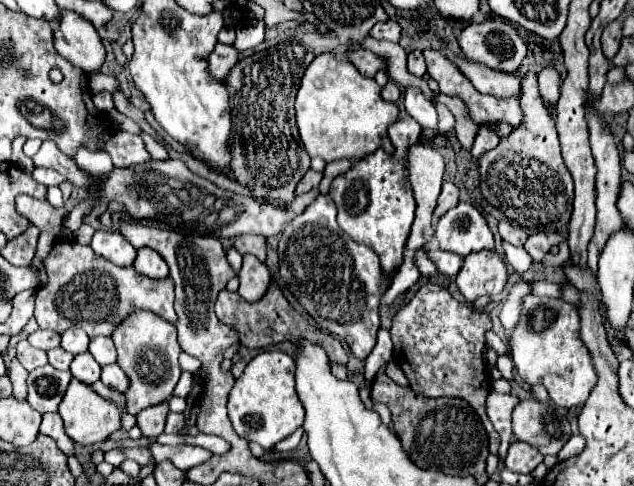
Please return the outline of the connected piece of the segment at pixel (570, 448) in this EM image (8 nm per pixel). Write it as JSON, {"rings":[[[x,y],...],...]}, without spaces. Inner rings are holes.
{"rings":[[[572,436],[572,438],[562,446],[562,450],[558,452],[558,458],[560,458],[560,460],[566,460],[566,458],[570,458],[570,456],[576,456],[578,452],[582,452],[582,448],[584,448],[584,438],[582,438],[582,436]]]}

